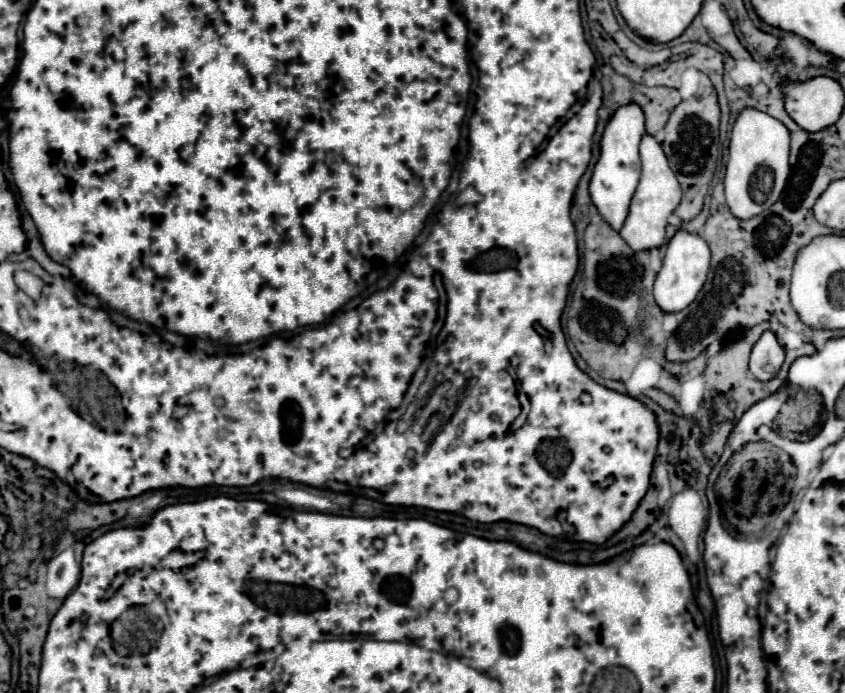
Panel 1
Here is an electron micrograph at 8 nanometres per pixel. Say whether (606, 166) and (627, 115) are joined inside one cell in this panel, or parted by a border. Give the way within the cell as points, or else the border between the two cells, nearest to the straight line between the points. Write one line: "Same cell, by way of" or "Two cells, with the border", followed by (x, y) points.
Same cell, by way of (610, 141)

